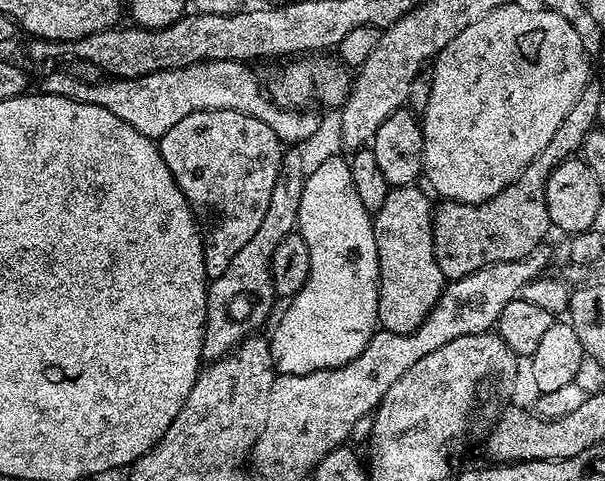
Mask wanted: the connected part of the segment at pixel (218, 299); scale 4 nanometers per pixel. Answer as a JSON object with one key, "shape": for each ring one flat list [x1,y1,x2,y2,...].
{"shape":[[290,146,282,154,281,172,275,181,275,189,271,189,271,201,267,201,267,213,263,213,263,221,259,229,255,229,255,237,251,237,251,241,247,241,247,245,243,245,243,249,231,257,231,265,227,265,223,277,209,283,202,360,223,358,242,341,260,332,257,330,268,321,273,311,273,255,282,240,294,234,306,180,299,146]]}

